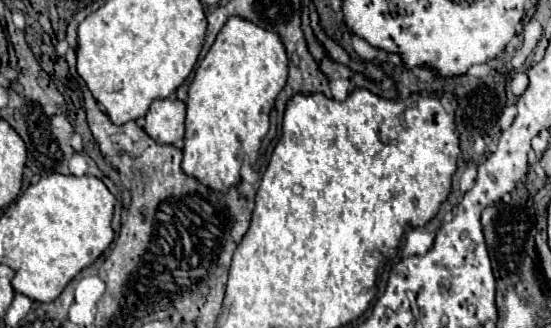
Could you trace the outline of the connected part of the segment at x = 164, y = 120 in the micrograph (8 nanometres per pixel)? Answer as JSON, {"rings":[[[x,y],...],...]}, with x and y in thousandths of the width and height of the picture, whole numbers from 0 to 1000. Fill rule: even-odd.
{"rings":[[[323,299],[279,305],[265,348],[261,396],[287,439],[327,445],[334,427],[334,360],[338,360],[338,317],[330,305]]]}

